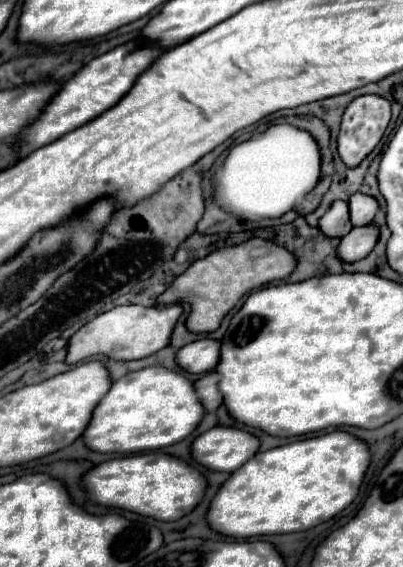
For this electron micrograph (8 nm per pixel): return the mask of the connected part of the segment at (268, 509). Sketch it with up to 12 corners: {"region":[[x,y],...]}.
{"region":[[342,431],[258,453],[206,521],[242,539],[352,503],[368,445]]}

